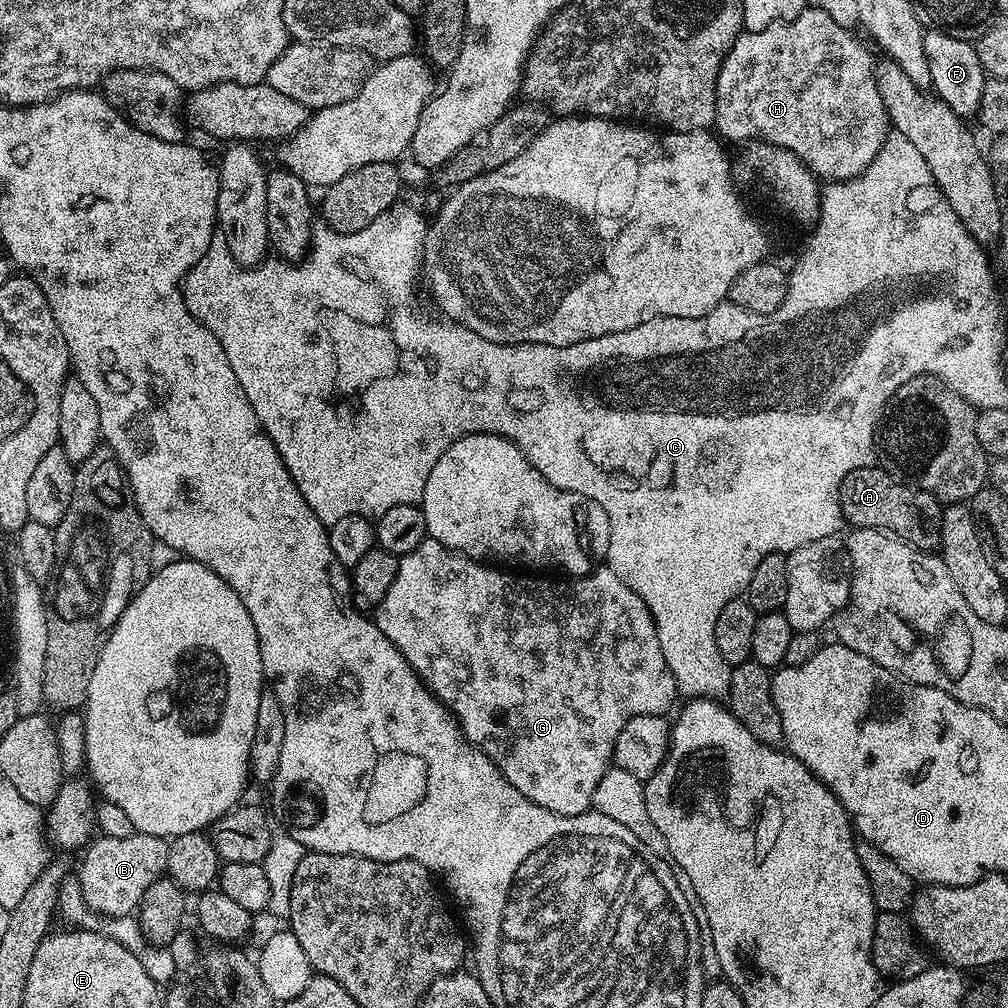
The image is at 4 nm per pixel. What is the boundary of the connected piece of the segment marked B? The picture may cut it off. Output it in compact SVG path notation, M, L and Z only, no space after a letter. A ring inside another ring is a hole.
M136 832L128 838L101 835L87 845L80 864L78 883L88 897L88 903L109 917L131 916L142 902L150 882L165 875L168 867L169 841L163 836L147 836ZM88 852L88 853L87 853Z

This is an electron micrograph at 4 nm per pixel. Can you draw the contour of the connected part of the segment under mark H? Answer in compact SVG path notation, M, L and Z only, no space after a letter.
M811 6L805 8L802 14L798 14L798 18L786 20L783 24L771 24L766 30L758 30L757 32L741 31L740 36L734 42L734 46L726 54L718 74L715 131L725 141L763 142L784 148L787 152L794 153L813 174L824 182L849 180L855 176L860 176L866 170L866 166L870 166L870 162L874 162L878 150L882 150L882 146L890 134L890 121L886 106L882 102L882 94L878 92L877 61L872 60L867 46L855 36L856 34L853 29L843 28L838 22L834 22L834 18L830 18L830 14L826 14L822 9Z

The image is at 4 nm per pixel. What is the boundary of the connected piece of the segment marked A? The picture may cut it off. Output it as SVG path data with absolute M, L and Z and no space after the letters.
M880 466L859 468L846 478L840 487L840 505L845 521L852 528L881 528L901 536L916 548L936 550L942 534L942 504L934 494L914 488L903 479Z

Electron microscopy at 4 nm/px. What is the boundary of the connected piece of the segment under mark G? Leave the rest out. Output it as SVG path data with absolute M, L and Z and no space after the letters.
M425 538L414 550L410 550L405 556L399 557L399 561L398 574L394 574L394 582L390 582L390 590L386 590L386 598L382 598L382 602L375 605L374 608L374 612L376 612L374 613L374 619L378 630L382 630L382 634L386 634L386 638L390 638L390 642L394 642L394 646L400 651L402 658L406 658L406 662L410 662L410 666L416 671L417 676L423 680L424 685L426 685L428 689L443 702L445 708L455 716L457 724L459 724L460 729L464 731L464 737L476 748L489 756L494 762L494 766L498 766L498 770L506 778L506 782L510 782L510 786L514 786L514 790L518 790L518 794L522 794L530 802L534 802L538 806L542 806L554 814L577 816L578 814L589 811L589 809L592 808L594 789L598 787L598 782L602 782L602 774L606 774L612 764L614 742L618 738L622 726L626 726L626 722L630 722L630 718L634 718L635 716L664 716L665 713L667 713L667 708L670 707L675 700L678 700L676 679L670 670L670 666L666 666L666 658L662 658L662 646L658 646L656 623L652 620L652 615L646 606L646 602L642 602L642 598L638 598L638 594L634 594L634 590L630 590L630 586L626 586L626 582L622 582L622 578L618 578L618 574L614 574L606 566L597 567L595 570L589 572L588 575L577 576L575 578L544 578L548 580L539 580L539 578L536 577L539 575L536 574L511 576L511 574L508 573L511 571L501 570L496 566L489 566L487 563L478 560L469 560L467 556L461 556L459 552L451 552L446 546L442 546L442 542L431 538Z

